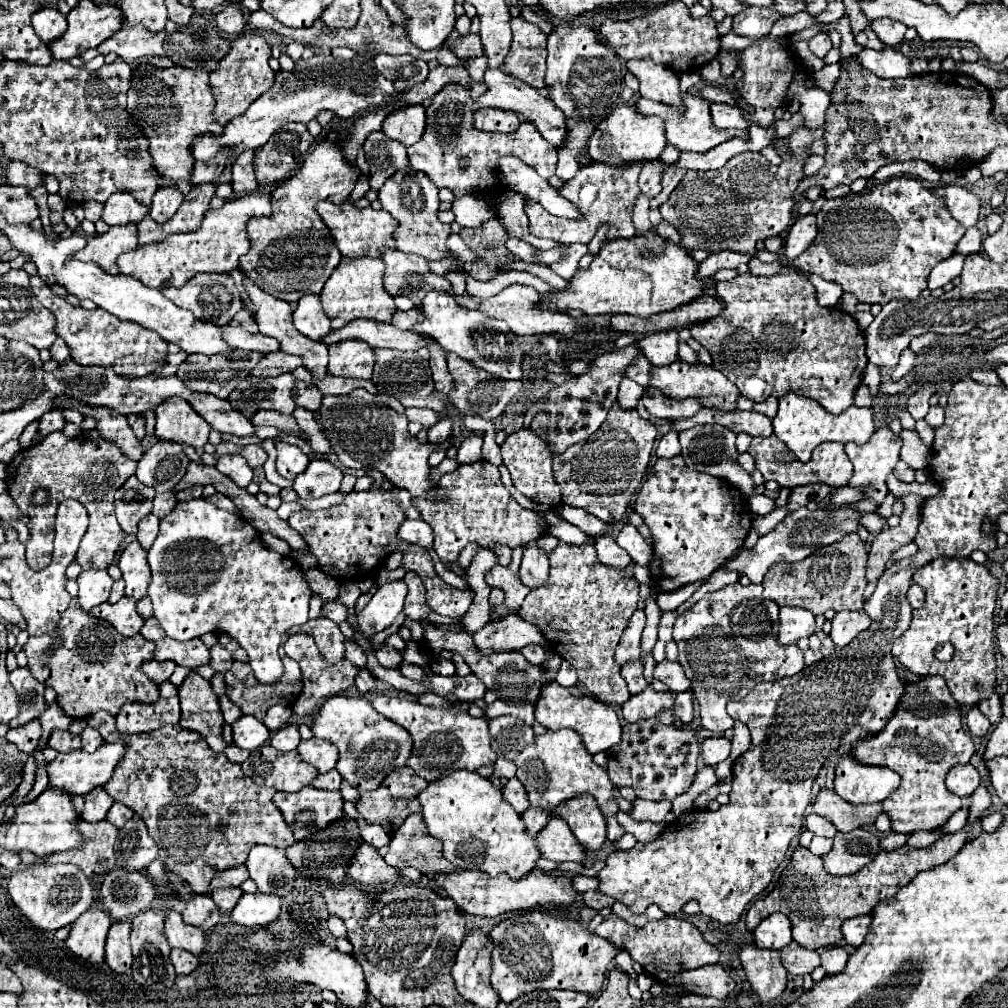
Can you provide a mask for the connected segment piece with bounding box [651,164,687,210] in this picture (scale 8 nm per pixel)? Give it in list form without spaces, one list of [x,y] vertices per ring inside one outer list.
[[[673,164],[671,166],[667,166],[667,170],[665,170],[665,174],[663,174],[663,180],[661,180],[661,184],[663,184],[663,190],[661,190],[661,194],[657,196],[657,198],[653,198],[651,200],[651,210],[657,210],[667,198],[669,198],[669,194],[671,194],[671,190],[675,190],[675,186],[681,182],[681,178],[685,176],[685,168],[673,168]]]

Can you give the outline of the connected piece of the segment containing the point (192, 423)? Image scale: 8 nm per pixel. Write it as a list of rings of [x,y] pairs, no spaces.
[[[167,398],[155,408],[155,434],[165,440],[185,442],[193,448],[205,446],[211,426],[183,398]]]

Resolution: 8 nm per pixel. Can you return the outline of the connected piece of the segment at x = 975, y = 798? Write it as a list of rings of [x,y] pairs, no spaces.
[[[981,784],[969,796],[969,800],[971,800],[969,820],[967,820],[965,828],[961,828],[959,832],[945,834],[943,838],[939,838],[937,842],[933,842],[927,848],[911,848],[905,844],[893,852],[881,850],[881,854],[877,854],[867,866],[863,866],[857,874],[851,874],[851,876],[827,874],[823,870],[821,858],[811,854],[809,848],[799,846],[793,852],[791,862],[783,870],[777,886],[765,898],[757,900],[749,908],[749,912],[745,916],[747,926],[755,928],[769,914],[783,912],[793,924],[793,940],[797,944],[811,948],[811,950],[819,950],[819,948],[825,948],[829,944],[839,944],[843,940],[841,938],[843,920],[871,914],[871,910],[877,906],[877,902],[881,902],[885,898],[893,898],[899,892],[899,888],[907,886],[917,876],[917,872],[929,870],[937,864],[951,860],[963,848],[963,844],[969,840],[973,824],[979,822],[983,818],[983,812],[989,810],[989,806],[991,806],[991,794],[987,790],[987,784]]]

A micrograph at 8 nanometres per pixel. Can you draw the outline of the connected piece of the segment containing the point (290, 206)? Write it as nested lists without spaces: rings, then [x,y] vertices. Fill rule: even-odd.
[[[329,130],[327,138],[313,148],[297,174],[275,186],[271,192],[271,216],[251,218],[247,222],[251,248],[239,260],[239,268],[245,270],[261,290],[275,298],[281,296],[287,302],[299,300],[303,294],[319,294],[325,280],[341,262],[341,254],[315,206],[319,200],[345,202],[357,178],[359,168],[345,158],[339,132]]]

